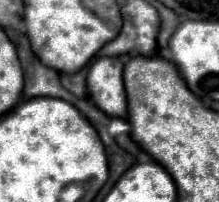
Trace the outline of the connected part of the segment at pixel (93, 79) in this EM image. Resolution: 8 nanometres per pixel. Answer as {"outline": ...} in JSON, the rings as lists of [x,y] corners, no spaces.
{"outline":[[[100,57],[92,63],[86,87],[100,111],[104,111],[108,117],[126,117],[126,97],[124,97],[124,83],[122,83],[122,61],[118,57]]]}

